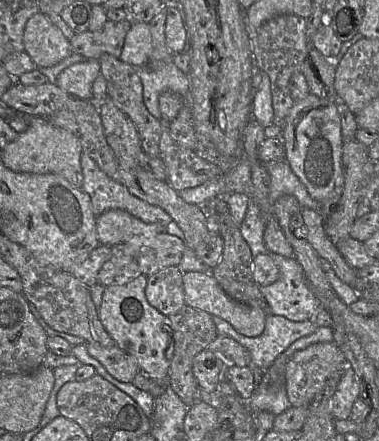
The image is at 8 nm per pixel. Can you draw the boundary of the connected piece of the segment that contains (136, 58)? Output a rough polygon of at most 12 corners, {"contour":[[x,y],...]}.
{"contour":[[132,23],[120,59],[147,64],[152,39],[147,23]]}

